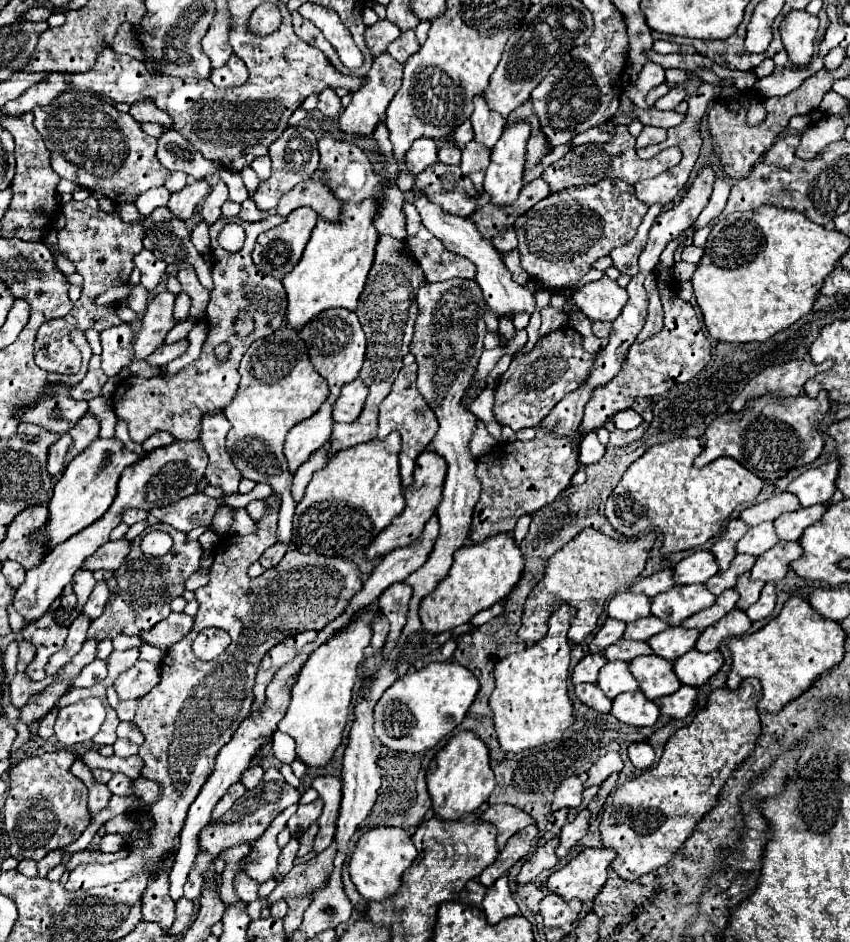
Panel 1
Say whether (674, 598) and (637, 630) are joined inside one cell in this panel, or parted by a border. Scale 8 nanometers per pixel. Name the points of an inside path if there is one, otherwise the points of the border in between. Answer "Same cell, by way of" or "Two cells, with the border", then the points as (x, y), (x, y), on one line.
Two cells, with the border (651, 615), (661, 618), (664, 622), (668, 622), (668, 624), (671, 624), (671, 627)

